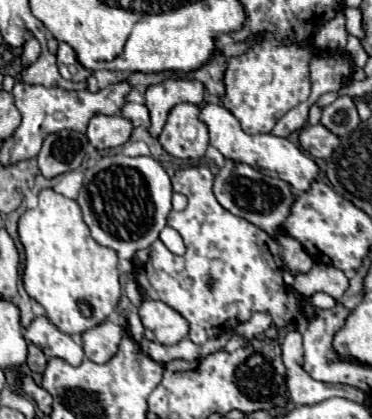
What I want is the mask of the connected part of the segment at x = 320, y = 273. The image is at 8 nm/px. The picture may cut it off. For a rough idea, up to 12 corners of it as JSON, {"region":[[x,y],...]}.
{"region":[[315,263],[295,275],[295,291],[341,299],[349,281],[343,271]]}

